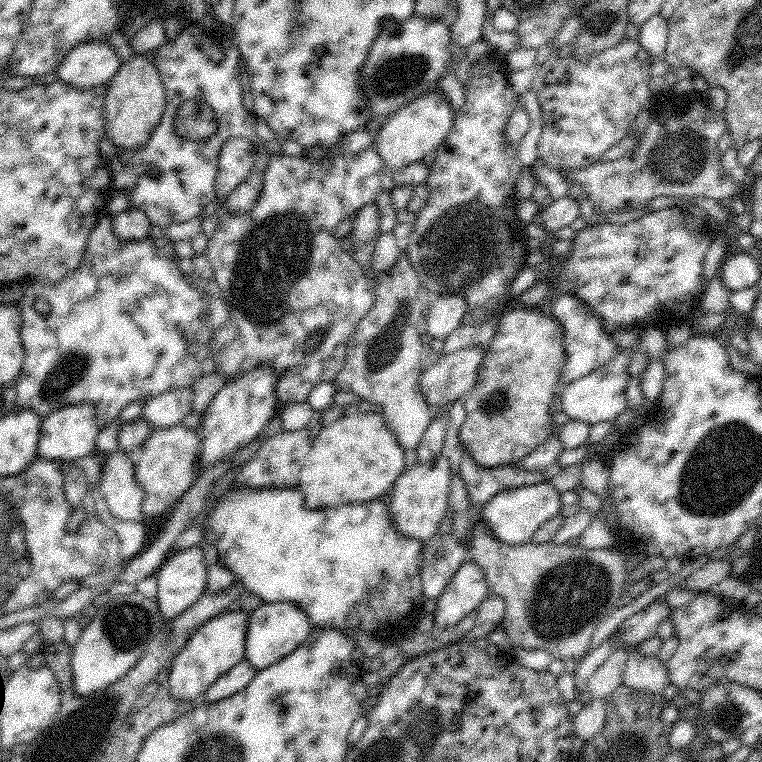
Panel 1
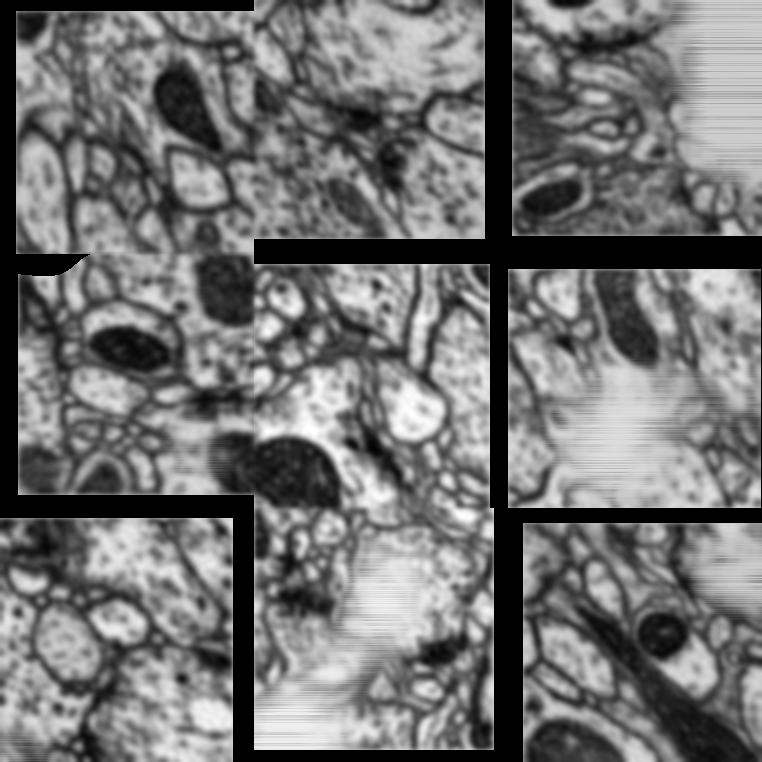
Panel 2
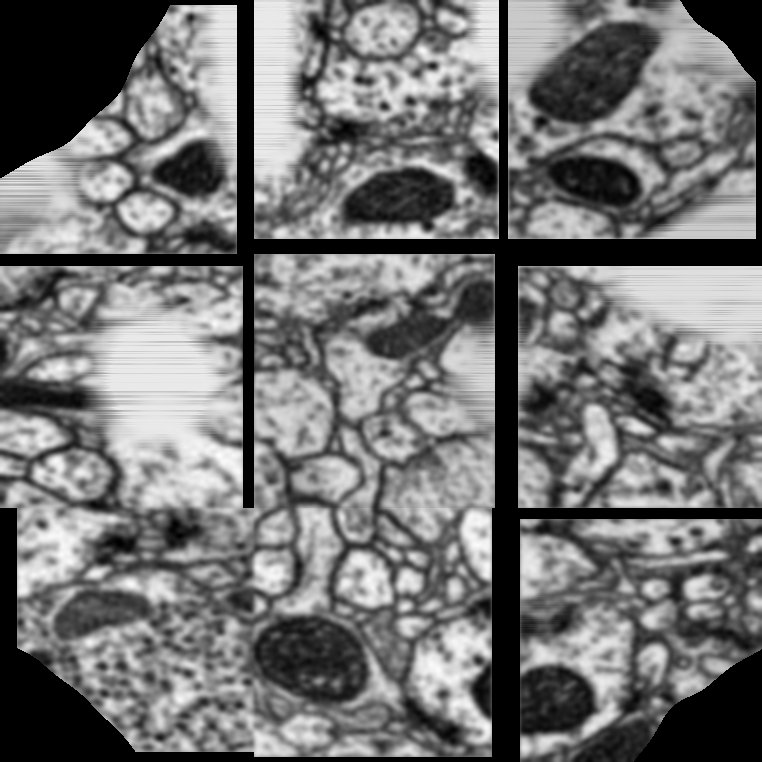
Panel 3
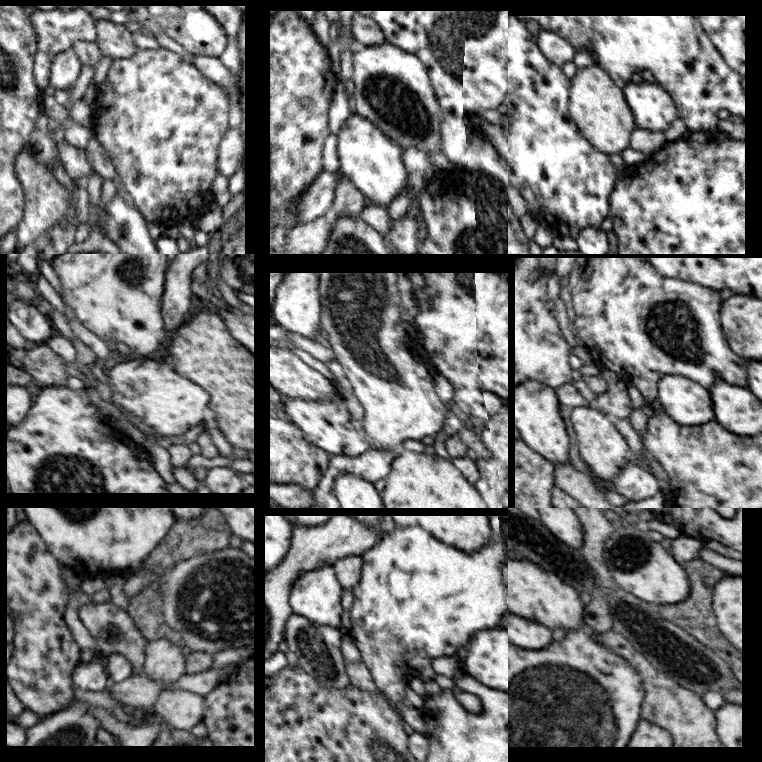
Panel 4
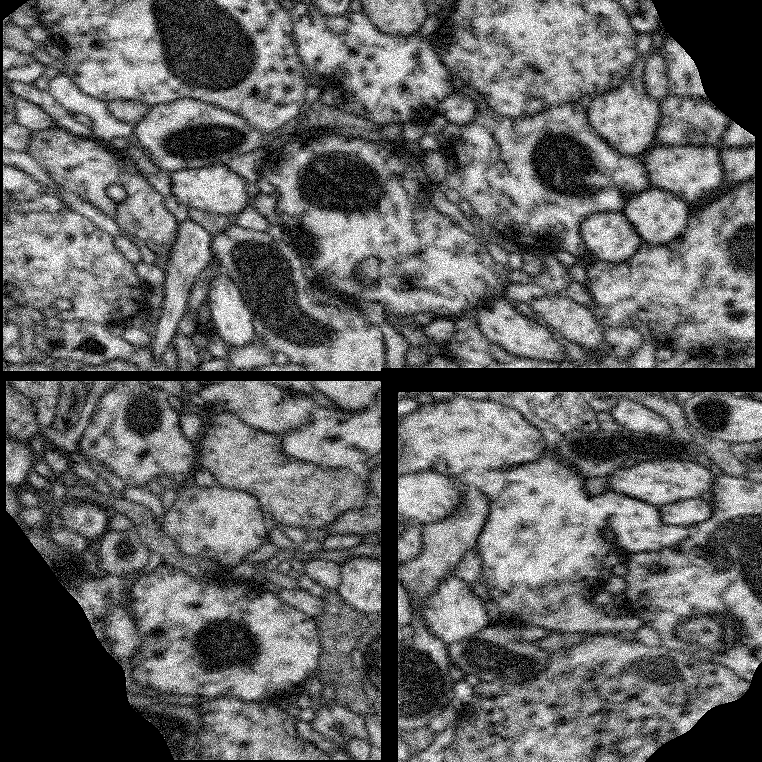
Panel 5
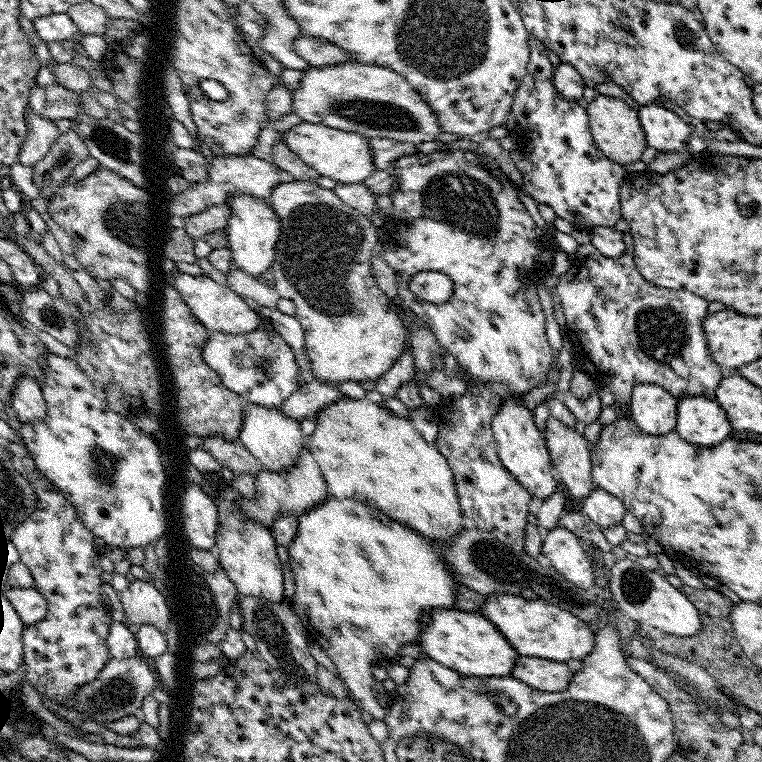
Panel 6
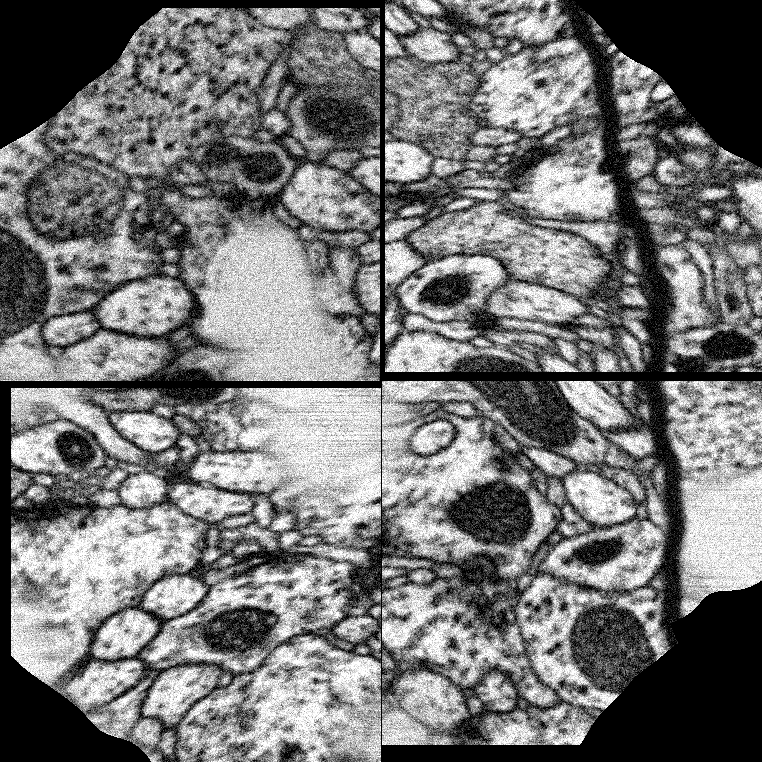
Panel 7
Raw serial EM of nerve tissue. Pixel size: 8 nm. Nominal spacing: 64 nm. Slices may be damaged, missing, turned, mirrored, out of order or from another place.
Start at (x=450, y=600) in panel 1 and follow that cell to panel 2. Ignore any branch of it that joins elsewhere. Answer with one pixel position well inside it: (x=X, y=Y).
(x=262, y=50)

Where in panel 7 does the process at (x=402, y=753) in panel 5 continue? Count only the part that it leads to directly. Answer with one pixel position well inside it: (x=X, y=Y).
(x=364, y=50)

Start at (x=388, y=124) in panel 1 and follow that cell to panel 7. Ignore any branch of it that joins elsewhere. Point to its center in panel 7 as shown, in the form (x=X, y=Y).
(x=596, y=499)

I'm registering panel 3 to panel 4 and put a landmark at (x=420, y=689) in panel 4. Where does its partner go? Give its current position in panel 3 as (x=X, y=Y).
(x=150, y=532)

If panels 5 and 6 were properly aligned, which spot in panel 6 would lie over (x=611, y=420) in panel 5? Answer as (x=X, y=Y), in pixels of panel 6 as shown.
(x=540, y=546)

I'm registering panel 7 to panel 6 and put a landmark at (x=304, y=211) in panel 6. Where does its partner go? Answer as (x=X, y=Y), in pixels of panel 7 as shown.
(x=571, y=430)

